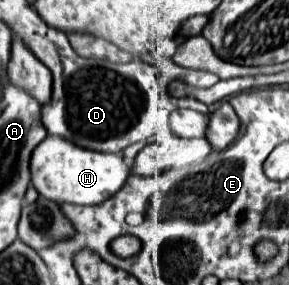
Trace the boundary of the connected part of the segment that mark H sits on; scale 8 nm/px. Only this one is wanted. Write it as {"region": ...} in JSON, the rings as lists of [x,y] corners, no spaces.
{"region":[[[47,136],[47,140],[43,140],[43,144],[31,154],[31,184],[39,196],[55,200],[57,204],[101,204],[125,184],[127,176],[129,166],[123,160],[123,151],[85,150],[59,136]]]}

